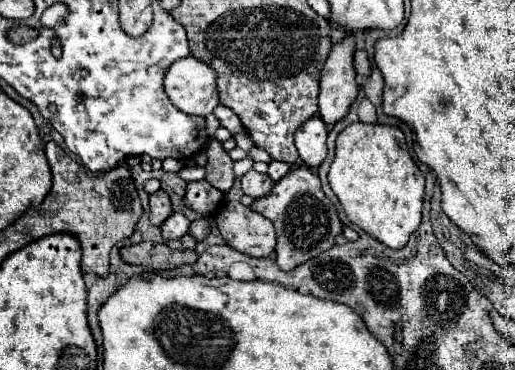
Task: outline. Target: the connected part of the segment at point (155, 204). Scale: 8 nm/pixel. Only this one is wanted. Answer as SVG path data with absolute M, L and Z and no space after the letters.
M164 190L150 194L150 222L154 226L162 226L162 222L172 214L170 196Z

